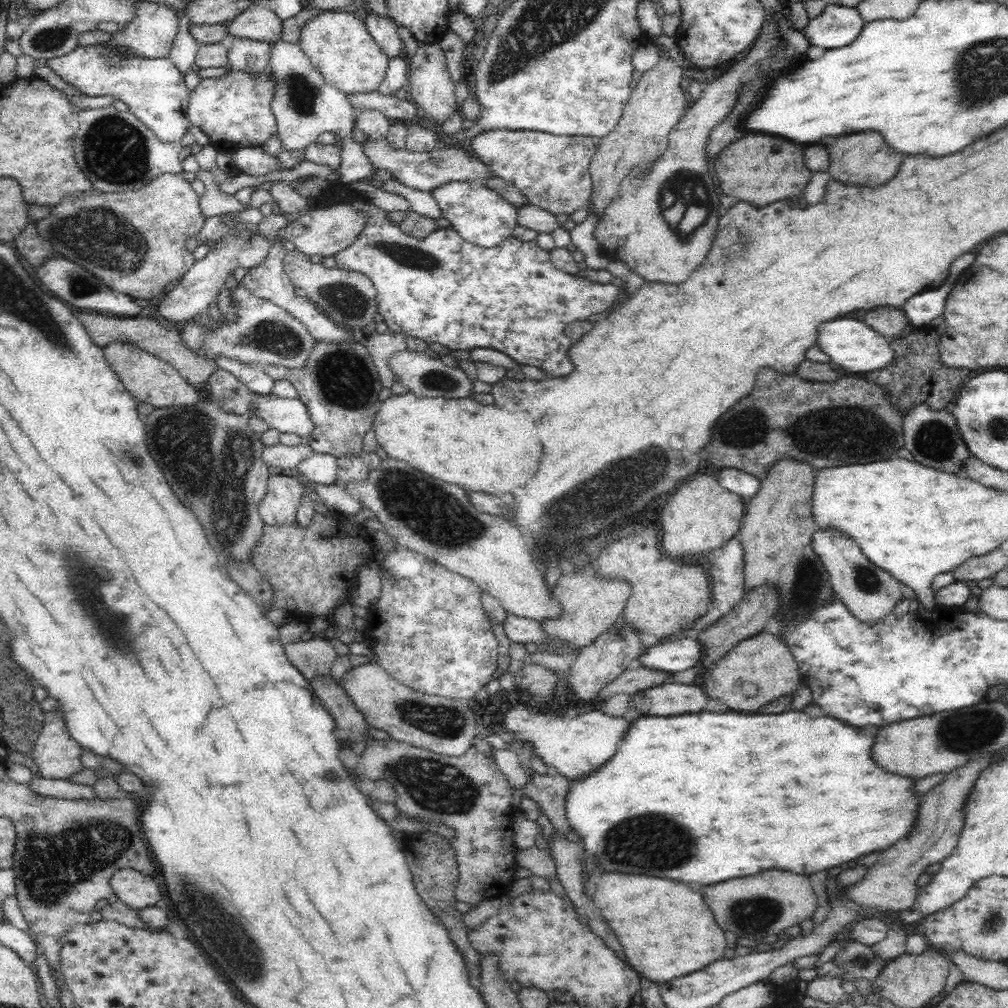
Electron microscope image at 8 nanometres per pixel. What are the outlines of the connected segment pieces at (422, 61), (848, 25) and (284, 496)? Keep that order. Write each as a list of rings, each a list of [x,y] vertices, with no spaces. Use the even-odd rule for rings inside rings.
[[[422,43],[419,45],[417,53],[412,57],[410,67],[410,80],[408,81],[408,99],[417,107],[422,108],[436,124],[446,124],[451,117],[455,116],[456,84],[452,83],[451,76],[448,75],[445,54],[439,43]]]
[[[830,4],[813,19],[803,19],[806,26],[801,29],[812,48],[830,50],[852,42],[863,27],[861,16],[854,7]]]
[[[281,473],[269,474],[267,491],[258,504],[260,518],[269,525],[293,521],[304,496],[312,498],[312,502],[319,499],[314,490],[306,490],[298,479]]]

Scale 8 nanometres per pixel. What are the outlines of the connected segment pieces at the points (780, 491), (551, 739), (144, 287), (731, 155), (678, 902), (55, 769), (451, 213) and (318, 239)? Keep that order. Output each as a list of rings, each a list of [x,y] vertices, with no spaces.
[[[795,459],[776,462],[761,481],[758,492],[744,506],[744,517],[739,528],[739,541],[744,552],[744,593],[757,590],[758,587],[776,587],[780,601],[774,617],[778,619],[778,614],[784,614],[784,624],[792,623],[793,620],[804,621],[817,607],[824,606],[835,597],[829,573],[812,548],[812,536],[819,530],[811,511],[815,472],[814,467]]]
[[[516,704],[504,712],[499,728],[510,734],[511,743],[521,742],[529,747],[538,760],[542,760],[553,773],[568,780],[586,777],[600,765],[608,762],[616,752],[621,738],[627,732],[630,722],[624,718],[612,718],[603,711],[593,710],[573,718],[564,717],[559,710],[538,710],[525,704]]]
[[[160,174],[142,190],[100,192],[93,188],[86,194],[69,196],[52,208],[50,217],[37,221],[36,227],[40,235],[50,242],[54,252],[82,265],[112,290],[146,302],[164,294],[171,282],[182,279],[197,261],[186,242],[198,234],[204,221],[199,198],[191,183],[180,174]]]
[[[746,134],[742,140],[734,142],[724,150],[718,160],[714,158],[714,170],[720,178],[720,188],[726,196],[736,196],[740,200],[764,206],[784,198],[798,198],[812,180],[812,172],[802,162],[804,146],[796,146],[782,138]]]
[[[604,874],[596,884],[594,906],[612,922],[614,930],[624,934],[620,944],[630,956],[629,964],[648,980],[665,983],[692,974],[722,957],[727,947],[724,932],[716,926],[712,912],[702,906],[702,896],[688,890],[686,884],[626,874]]]
[[[59,707],[43,714],[43,723],[36,740],[29,748],[29,757],[36,764],[36,776],[48,780],[66,780],[83,768],[79,754],[84,752],[71,739],[63,723]]]
[[[451,180],[433,186],[429,193],[440,208],[441,218],[448,220],[450,226],[466,242],[476,246],[498,246],[517,227],[515,206],[484,185],[472,181]]]
[[[341,205],[332,209],[312,209],[296,218],[282,228],[288,241],[297,251],[309,256],[330,256],[340,249],[344,250],[361,231],[365,221],[364,215],[354,207]]]

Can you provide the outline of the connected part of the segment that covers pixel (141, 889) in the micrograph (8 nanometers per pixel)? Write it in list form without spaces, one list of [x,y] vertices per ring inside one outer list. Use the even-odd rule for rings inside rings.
[[[133,868],[116,870],[109,880],[109,885],[112,899],[123,902],[132,910],[137,911],[150,904],[158,904],[160,900],[160,890],[158,890],[156,879]]]

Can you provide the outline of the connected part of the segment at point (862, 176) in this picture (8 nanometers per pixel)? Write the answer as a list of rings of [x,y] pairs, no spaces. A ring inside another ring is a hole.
[[[874,130],[838,138],[836,144],[828,148],[828,152],[830,152],[828,156],[832,160],[829,162],[828,172],[832,179],[844,184],[860,184],[870,187],[886,184],[896,174],[900,163],[906,157],[905,154],[892,151],[892,148],[888,147],[888,144],[884,143],[884,139]]]

